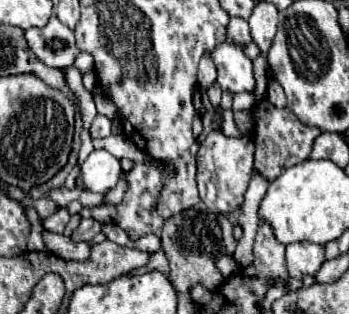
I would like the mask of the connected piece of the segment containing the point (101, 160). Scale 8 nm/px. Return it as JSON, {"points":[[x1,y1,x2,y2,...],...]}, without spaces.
{"points":[[93,150,81,164,81,174,87,190,107,194,121,176,121,164,107,150]]}

